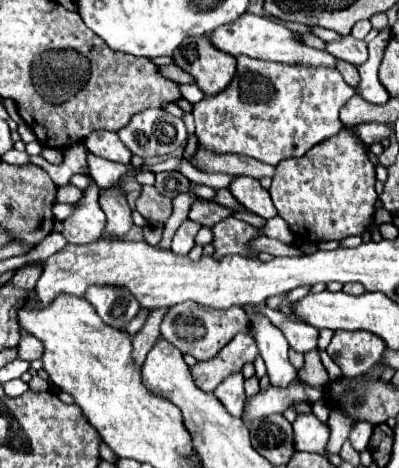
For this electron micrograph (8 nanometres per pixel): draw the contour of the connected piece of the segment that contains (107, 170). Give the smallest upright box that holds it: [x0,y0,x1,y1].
[86,153,136,189]

